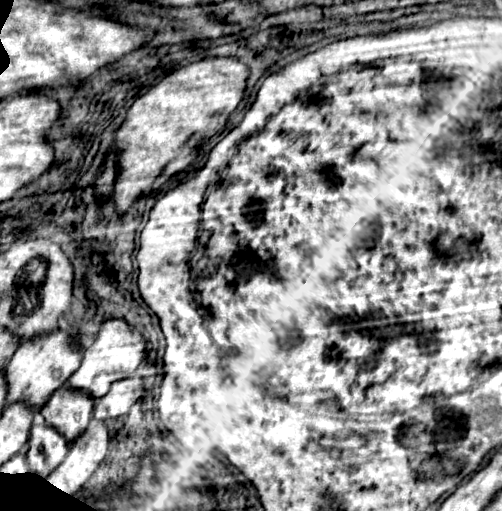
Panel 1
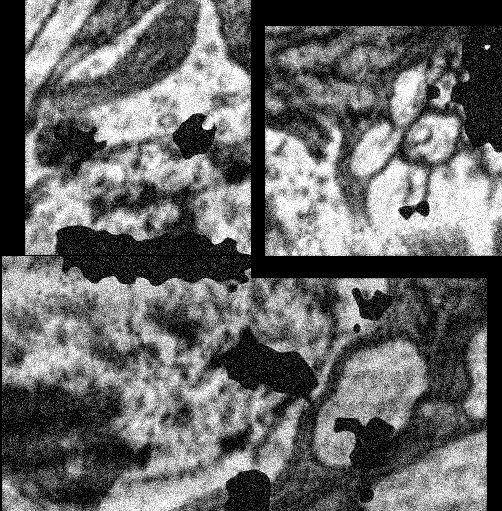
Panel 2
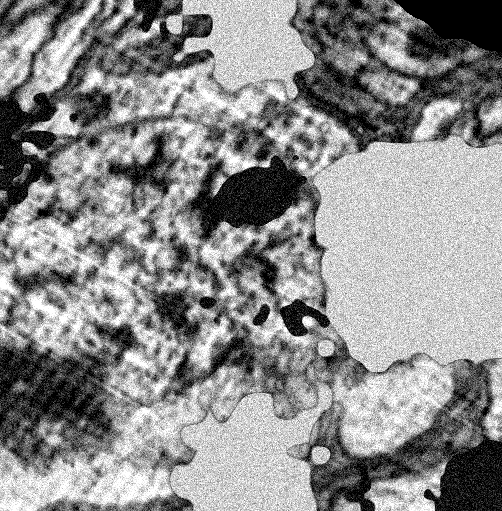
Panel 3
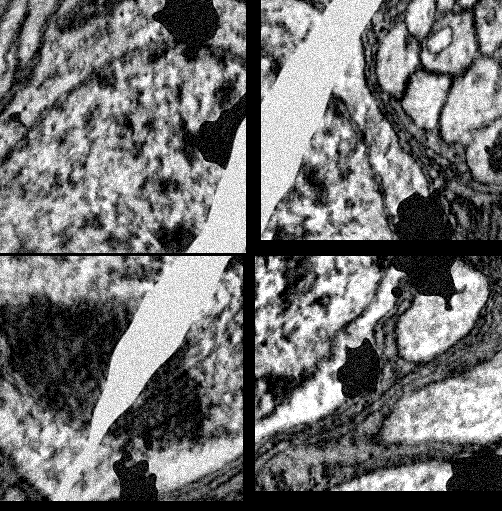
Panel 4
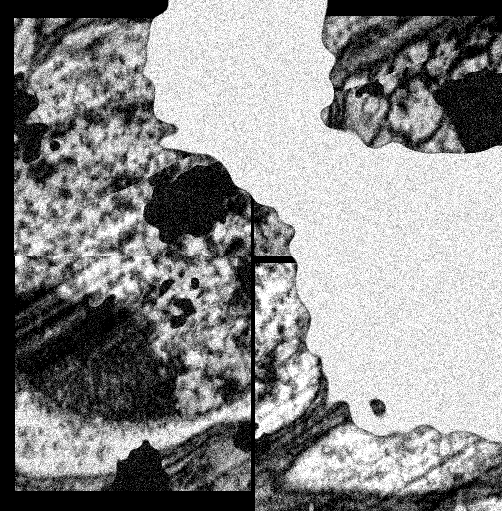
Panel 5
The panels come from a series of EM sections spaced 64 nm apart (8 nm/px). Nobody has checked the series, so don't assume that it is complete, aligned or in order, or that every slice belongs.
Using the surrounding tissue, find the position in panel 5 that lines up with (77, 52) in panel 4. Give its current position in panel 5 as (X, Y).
(64, 88)

